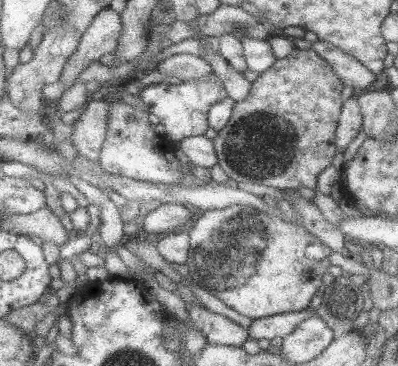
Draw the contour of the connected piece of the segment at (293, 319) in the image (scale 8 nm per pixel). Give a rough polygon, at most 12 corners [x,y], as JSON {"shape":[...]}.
{"shape":[[314,308],[255,319],[251,339],[284,339]]}

